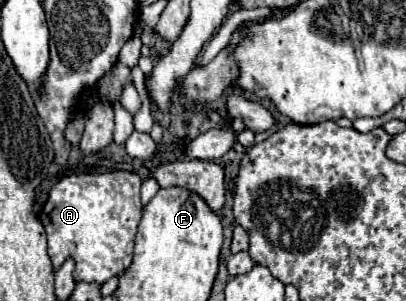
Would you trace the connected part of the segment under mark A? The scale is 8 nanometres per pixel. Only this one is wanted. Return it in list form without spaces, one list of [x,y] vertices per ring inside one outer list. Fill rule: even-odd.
[[[128,170],[102,174],[80,172],[64,176],[54,184],[40,214],[54,270],[58,270],[66,258],[72,258],[74,282],[104,284],[112,276],[122,274],[132,262],[136,226],[142,218],[140,186],[142,178]]]

